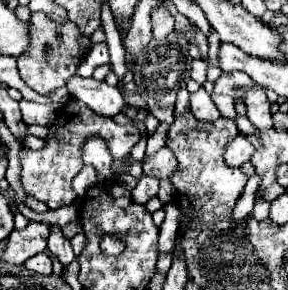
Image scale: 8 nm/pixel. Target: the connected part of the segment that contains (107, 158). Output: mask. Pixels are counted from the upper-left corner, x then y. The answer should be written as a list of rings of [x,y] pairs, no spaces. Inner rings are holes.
[[[89,137],[87,139],[87,143],[83,147],[83,161],[85,161],[85,165],[95,167],[99,181],[107,181],[107,179],[115,177],[113,171],[111,171],[113,157],[111,157],[103,139],[99,139],[99,137]]]

